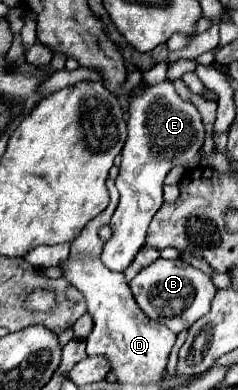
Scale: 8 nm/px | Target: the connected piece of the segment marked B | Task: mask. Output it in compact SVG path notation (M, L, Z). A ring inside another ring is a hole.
M158 258L156 262L138 272L138 276L130 282L130 288L140 310L148 318L168 326L174 334L188 330L200 316L204 316L210 310L210 300L216 294L216 286L212 284L210 276L196 270L194 266L186 264L180 258L178 260Z

